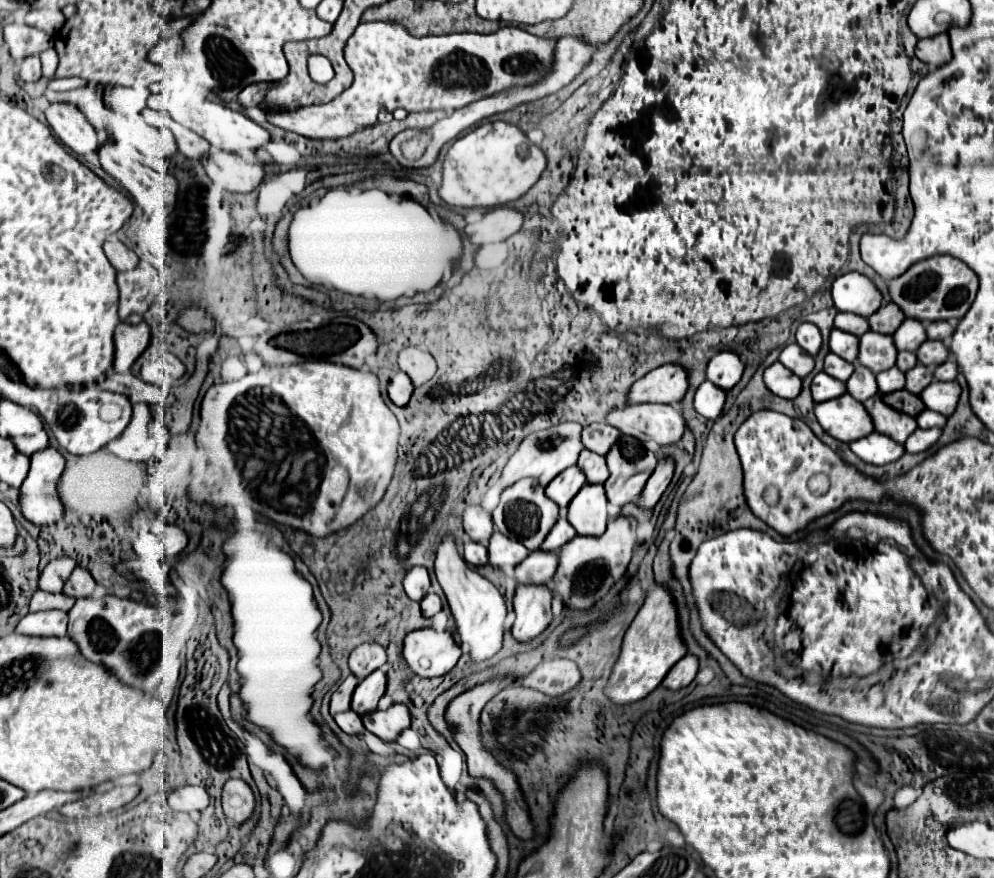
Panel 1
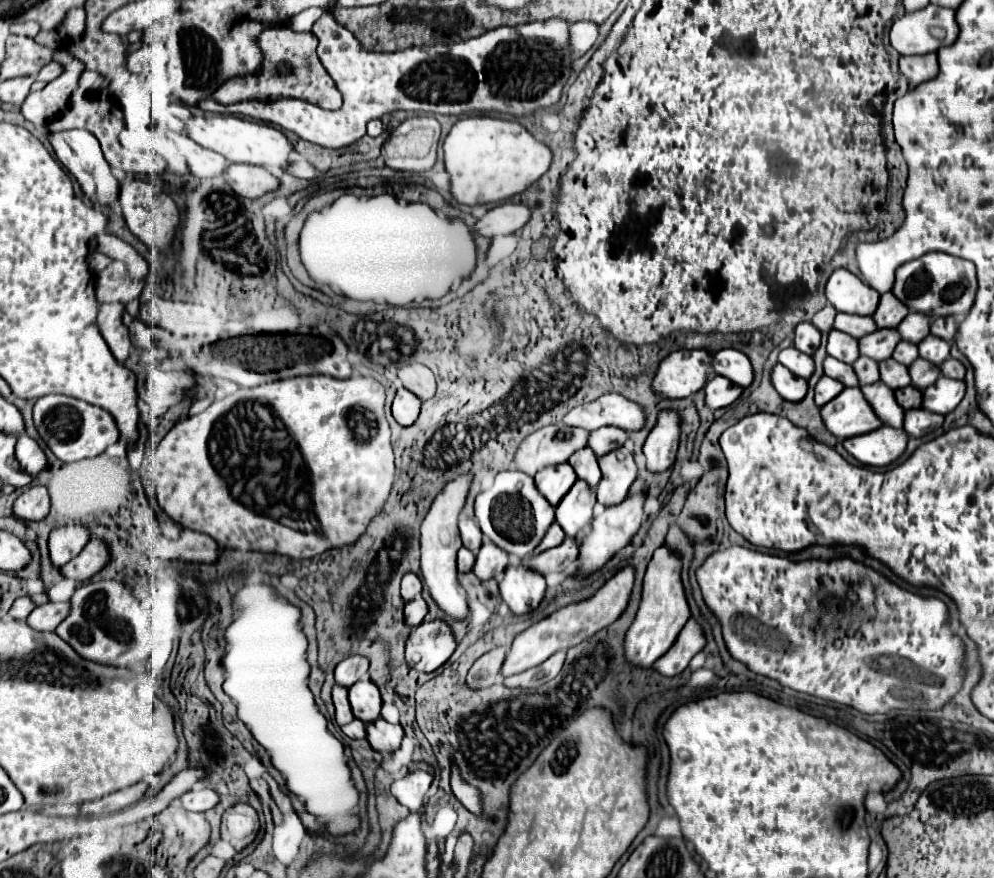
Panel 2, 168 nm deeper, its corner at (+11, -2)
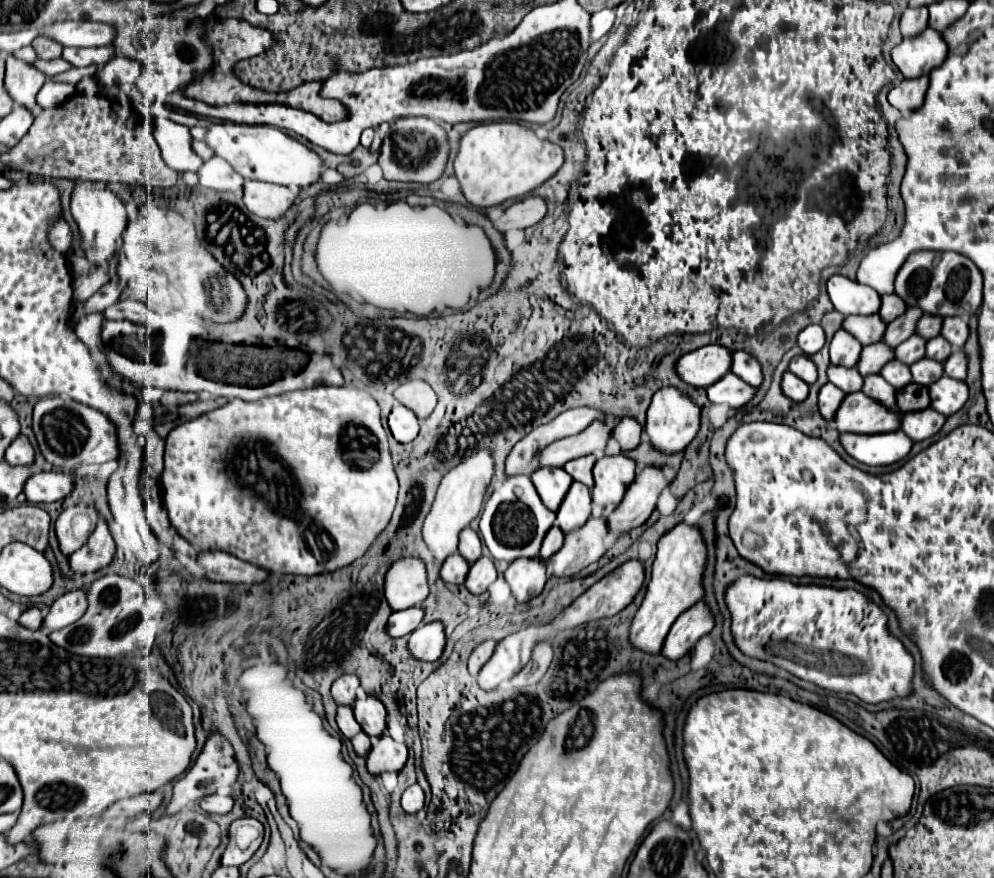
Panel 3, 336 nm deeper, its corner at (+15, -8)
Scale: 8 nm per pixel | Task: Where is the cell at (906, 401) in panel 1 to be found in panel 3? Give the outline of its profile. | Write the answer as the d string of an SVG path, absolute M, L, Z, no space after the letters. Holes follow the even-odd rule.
M909 383L905 389L897 391L897 409L899 413L911 413L911 411L923 411L929 407L929 393L927 387Z

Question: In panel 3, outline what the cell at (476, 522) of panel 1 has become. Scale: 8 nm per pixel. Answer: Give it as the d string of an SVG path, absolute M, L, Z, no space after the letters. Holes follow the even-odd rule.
M465 527L459 535L459 555L463 555L469 563L481 557L481 539L471 527Z

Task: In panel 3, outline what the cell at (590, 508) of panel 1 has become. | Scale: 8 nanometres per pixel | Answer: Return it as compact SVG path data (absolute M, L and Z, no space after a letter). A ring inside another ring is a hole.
M575 481L571 485L567 497L563 499L559 511L557 511L555 525L563 533L569 533L569 531L579 529L581 525L585 525L589 515L591 515L591 493L585 485Z

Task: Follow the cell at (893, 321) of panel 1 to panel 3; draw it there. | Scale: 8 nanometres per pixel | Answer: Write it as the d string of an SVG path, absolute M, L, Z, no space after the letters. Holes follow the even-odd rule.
M893 293L893 295L883 295L883 297L881 297L879 315L881 315L881 319L883 319L885 323L891 323L893 319L901 317L905 311L907 311L905 303L903 303L895 293Z

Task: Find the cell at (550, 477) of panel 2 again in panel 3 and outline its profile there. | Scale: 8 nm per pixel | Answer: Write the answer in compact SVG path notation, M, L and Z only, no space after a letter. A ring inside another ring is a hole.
M537 469L531 475L531 481L543 501L543 505L551 511L557 511L561 501L565 499L573 479L565 469Z

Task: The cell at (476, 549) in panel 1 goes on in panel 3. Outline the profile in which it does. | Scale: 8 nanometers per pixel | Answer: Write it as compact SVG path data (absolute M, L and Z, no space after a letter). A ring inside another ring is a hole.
M455 553L453 557L447 557L447 561L443 563L441 579L447 581L447 583L461 585L467 577L467 571L469 571L469 563L459 553Z

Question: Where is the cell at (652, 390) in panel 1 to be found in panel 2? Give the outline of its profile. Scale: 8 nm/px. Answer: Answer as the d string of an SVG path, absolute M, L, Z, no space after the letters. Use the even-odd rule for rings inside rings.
M705 349L675 351L661 361L653 391L663 397L689 397L705 387L713 369L713 355Z

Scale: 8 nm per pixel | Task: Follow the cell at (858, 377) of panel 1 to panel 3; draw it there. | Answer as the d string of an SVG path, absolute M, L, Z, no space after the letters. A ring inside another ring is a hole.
M875 343L869 347L863 347L859 363L857 363L857 371L861 373L861 377L879 373L881 367L893 359L893 349L889 349L885 343Z

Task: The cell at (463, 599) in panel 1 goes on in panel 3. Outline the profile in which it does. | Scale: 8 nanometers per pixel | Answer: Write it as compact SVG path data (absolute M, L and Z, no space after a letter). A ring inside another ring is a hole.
M479 449L477 453L467 457L463 463L453 467L441 479L441 485L437 489L437 497L435 497L431 511L423 523L423 541L425 541L427 549L431 551L437 565L443 565L443 561L449 555L457 553L459 533L463 527L467 527L479 515L481 505L483 505L483 497L485 497L485 489L491 481L491 475L493 475L491 453L485 449Z

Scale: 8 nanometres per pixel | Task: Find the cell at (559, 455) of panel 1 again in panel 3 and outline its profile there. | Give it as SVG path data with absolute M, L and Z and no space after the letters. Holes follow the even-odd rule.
M609 417L609 425L591 425L585 433L559 439L547 445L539 455L539 467L563 467L567 461L583 455L601 455L609 443L609 433L615 425L615 417Z

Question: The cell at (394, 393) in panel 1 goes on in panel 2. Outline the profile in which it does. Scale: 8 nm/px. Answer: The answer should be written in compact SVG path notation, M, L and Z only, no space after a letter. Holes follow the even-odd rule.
M399 389L395 399L393 399L393 419L401 425L401 427L409 427L417 421L419 417L419 409L421 409L421 401L419 397L415 397L411 391L407 389Z

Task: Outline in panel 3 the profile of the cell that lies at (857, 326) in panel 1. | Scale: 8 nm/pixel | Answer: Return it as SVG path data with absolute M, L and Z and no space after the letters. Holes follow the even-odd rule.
M851 315L851 317L845 317L845 321L843 321L843 329L849 331L853 337L857 337L857 341L863 347L879 343L885 333L885 327L887 325L877 315L869 315L869 317Z

